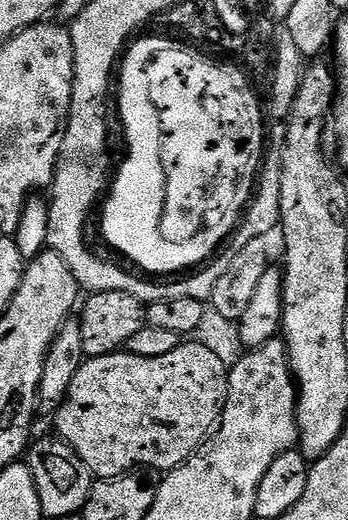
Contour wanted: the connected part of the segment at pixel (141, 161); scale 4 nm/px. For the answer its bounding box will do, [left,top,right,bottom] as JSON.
[100,37,205,277]

